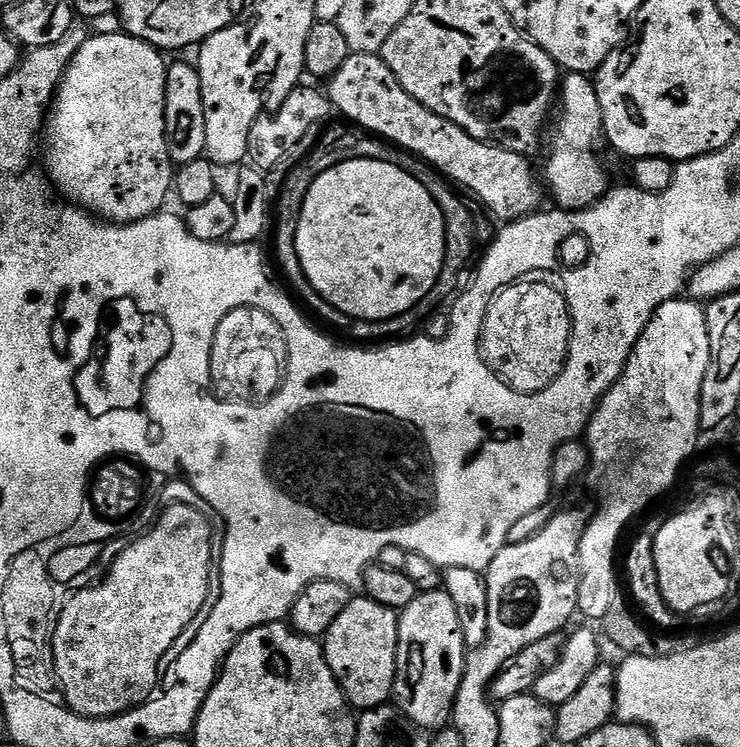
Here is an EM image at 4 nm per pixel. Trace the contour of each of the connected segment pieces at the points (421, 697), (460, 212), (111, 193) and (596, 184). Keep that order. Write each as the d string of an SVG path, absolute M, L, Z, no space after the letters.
M421 592L399 613L398 668L394 682L395 707L420 728L439 730L452 719L452 707L464 673L464 635L450 594Z
M344 128L330 129L321 138L320 145L315 145L311 149L314 154L312 170L321 176L327 168L333 168L347 160L381 160L382 162L390 162L394 166L406 170L414 178L418 178L418 182L422 182L422 186L426 186L426 190L430 190L430 198L434 198L434 202L438 202L438 206L442 210L442 218L446 222L446 258L444 259L444 269L436 284L440 287L441 298L447 301L452 296L452 291L454 291L453 293L457 291L456 279L459 278L460 271L467 266L468 259L476 252L475 214L464 205L463 198L459 196L461 193L425 160L421 160L420 157L413 156L403 148L397 148L379 138L369 138L364 134L356 135L360 136L348 136L348 132Z
M121 30L114 34L92 34L86 43L74 54L74 58L64 71L64 77L60 79L60 86L56 89L56 98L52 102L50 111L46 116L46 136L48 132L48 149L44 152L44 160L48 163L48 172L56 183L56 188L61 192L67 203L76 205L100 217L105 222L114 224L133 224L139 220L145 220L148 216L154 216L165 207L164 199L170 196L174 188L174 165L170 154L166 150L166 114L164 103L166 102L166 60L161 49L152 44L142 42L138 38L129 36Z
M584 74L565 75L558 92L558 112L559 108L560 117L552 132L552 153L548 156L544 172L542 168L542 176L547 191L548 188L552 191L561 209L591 208L605 196L610 187L608 172L603 162L596 157L596 143L602 140L604 119L595 83Z

